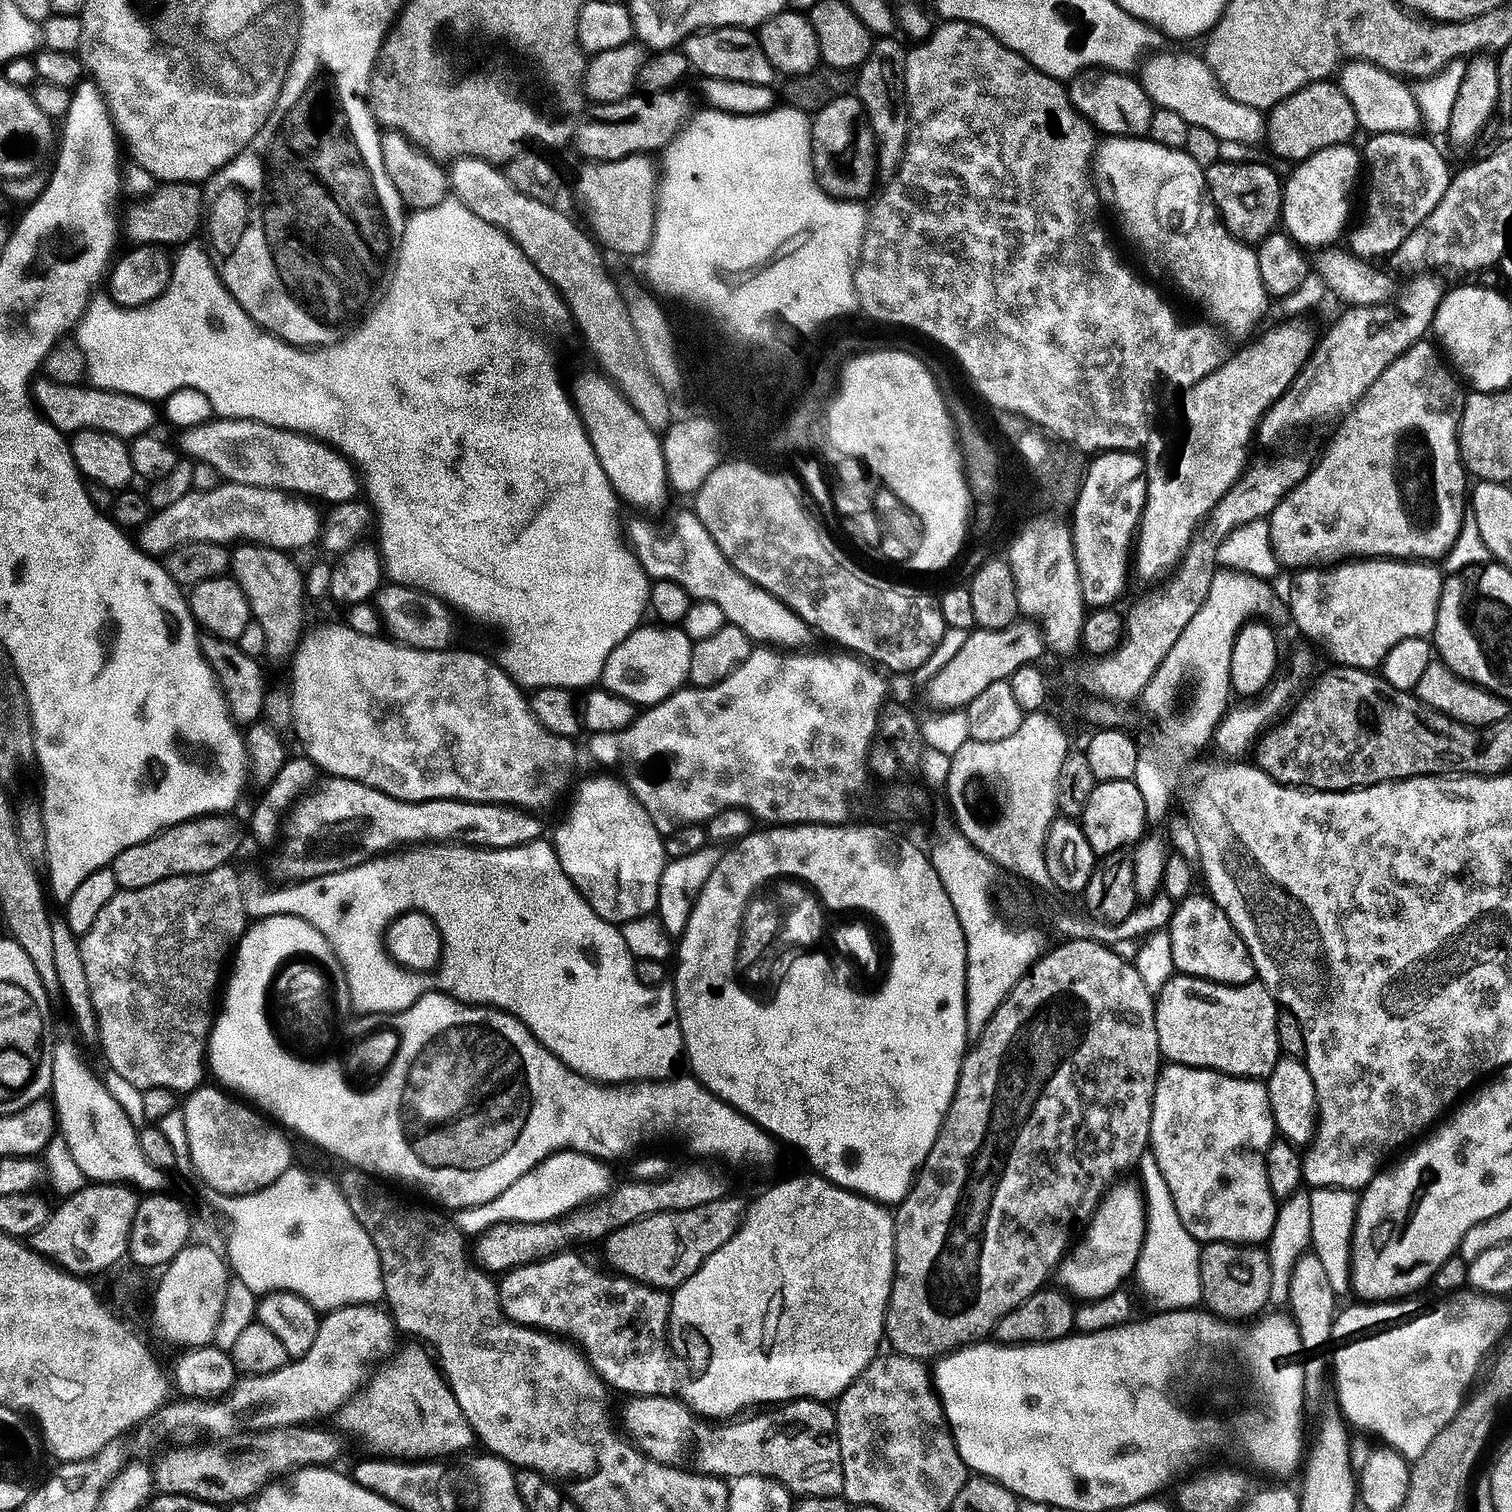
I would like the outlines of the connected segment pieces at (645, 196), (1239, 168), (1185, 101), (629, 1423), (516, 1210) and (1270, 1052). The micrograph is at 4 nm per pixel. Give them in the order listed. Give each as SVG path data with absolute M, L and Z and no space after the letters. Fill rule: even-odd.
M651 155L585 163L576 180L576 200L588 219L591 235L609 253L643 257L656 234L656 209L661 173ZM592 227L592 228L591 228ZM608 248L609 249L608 249Z
M1257 162L1243 164L1219 163L1207 168L1208 193L1220 212L1220 219L1236 240L1249 246L1259 246L1266 237L1281 227L1284 214L1284 184L1282 176L1272 168Z
M1164 51L1149 55L1138 72L1141 86L1146 90L1146 94L1150 94L1152 103L1157 108L1174 110L1174 114L1186 118L1189 128L1210 130L1210 134L1214 134L1214 138L1218 138L1221 144L1238 142L1257 146L1256 144L1265 143L1268 135L1265 113L1259 108L1242 106L1242 102L1234 102L1234 98L1222 91L1207 59L1200 57L1199 60L1198 57L1187 56L1184 52Z
M634 1396L627 1403L623 1424L627 1435L641 1452L660 1464L699 1472L702 1476L718 1476L729 1482L747 1476L770 1478L786 1486L796 1498L843 1497L842 1446L838 1442L835 1411L825 1401L791 1400L789 1404L760 1410L727 1422L713 1422L696 1415L683 1399L676 1396Z
M558 1152L550 1156L530 1174L518 1178L506 1194L494 1198L486 1206L465 1208L459 1213L458 1227L465 1237L474 1238L499 1224L545 1224L561 1220L578 1208L603 1200L614 1187L612 1172L607 1163L580 1152Z
M1173 975L1173 980L1168 980L1164 984L1164 989L1159 989L1156 996L1156 1021L1158 1022L1158 1042L1160 1043L1160 1055L1168 1064L1185 1064L1191 1068L1205 1068L1211 1072L1221 1072L1227 1076L1237 1076L1243 1080L1267 1081L1268 1077L1274 1074L1274 1066L1282 1058L1280 1052L1280 1016L1282 1009L1272 997L1272 991L1266 985L1259 982L1250 984L1215 984L1209 980L1199 980L1193 976Z

